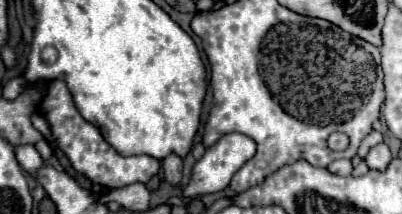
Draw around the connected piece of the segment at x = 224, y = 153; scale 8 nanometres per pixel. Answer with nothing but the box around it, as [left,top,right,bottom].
[183,135,256,198]

